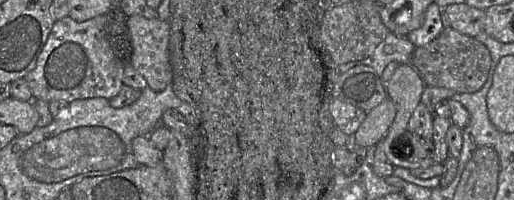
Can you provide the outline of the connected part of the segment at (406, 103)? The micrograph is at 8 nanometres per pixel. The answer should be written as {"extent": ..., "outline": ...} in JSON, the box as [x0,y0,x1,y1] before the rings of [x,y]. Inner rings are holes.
{"extent":[382,64,435,170],"outline":[[[400,64],[386,85],[387,97],[396,106],[396,115],[389,131],[382,139],[384,152],[393,166],[404,167],[409,170],[427,168],[435,162],[432,157],[419,162],[409,162],[398,157],[393,151],[393,142],[407,130],[410,117],[421,102],[421,96],[426,85],[411,64]]]}

